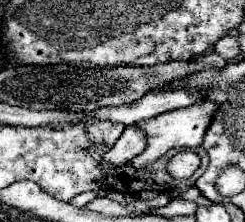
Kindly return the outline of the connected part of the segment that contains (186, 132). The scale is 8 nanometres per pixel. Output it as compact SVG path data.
M201 101L201 103L195 103L193 107L187 107L187 109L177 109L177 111L167 111L163 115L157 115L153 119L147 119L147 121L141 121L141 123L135 123L137 129L141 129L145 133L145 139L147 139L147 147L143 153L135 155L129 163L135 171L141 171L145 167L149 167L151 163L155 163L157 159L161 159L167 151L171 149L177 149L177 147L185 147L185 149L193 149L197 145L201 145L203 141L203 135L211 123L211 115L213 115L213 103L209 101Z

